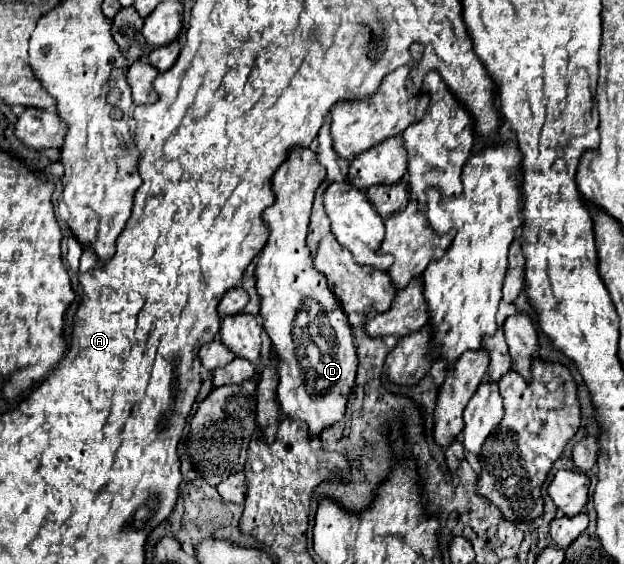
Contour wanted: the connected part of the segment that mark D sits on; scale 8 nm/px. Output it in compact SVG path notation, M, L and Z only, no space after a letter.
M310 148L292 150L272 178L276 202L266 208L262 216L270 228L270 238L256 258L256 290L262 296L260 316L276 356L266 362L256 400L258 424L268 444L276 434L280 406L284 416L302 420L312 434L320 434L326 426L344 418L346 402L354 388L358 368L354 336L340 302L326 284L326 276L314 268L306 244L314 192L324 178L326 168L316 160L316 154Z

